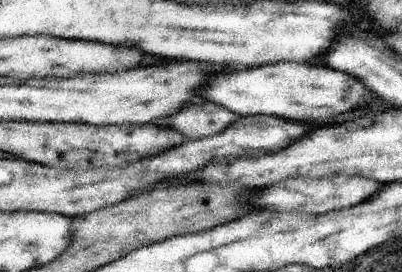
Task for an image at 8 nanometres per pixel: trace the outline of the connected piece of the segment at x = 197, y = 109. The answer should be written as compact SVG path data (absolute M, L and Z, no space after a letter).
M204 102L204 104L192 104L180 110L172 118L160 118L156 124L172 126L180 134L185 134L188 139L196 141L218 135L218 132L226 130L238 118L242 116L232 114L222 106L214 106L214 102Z

